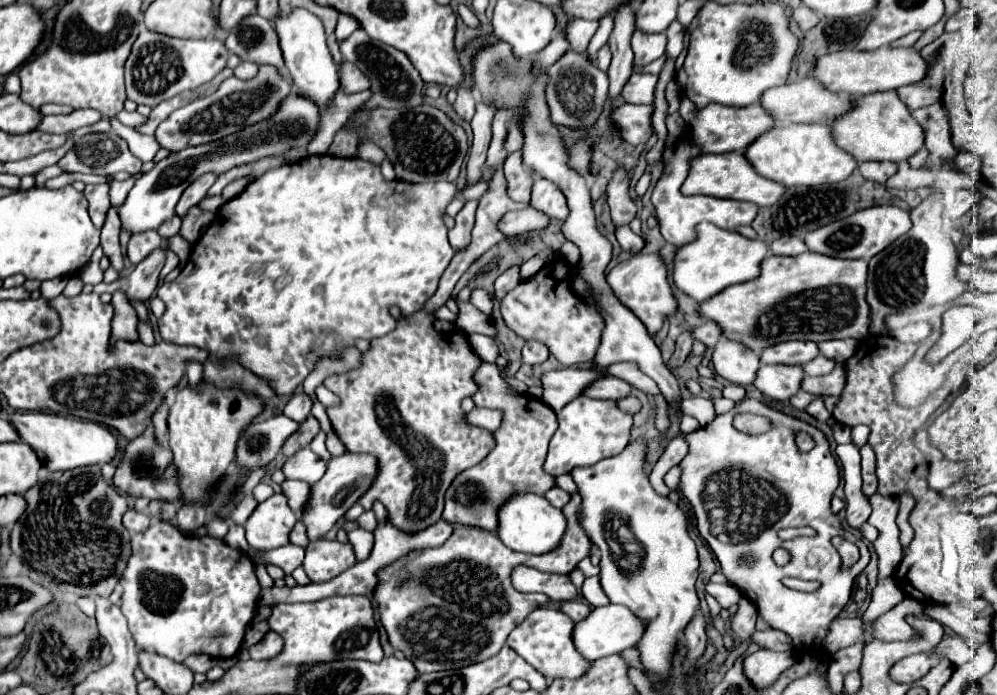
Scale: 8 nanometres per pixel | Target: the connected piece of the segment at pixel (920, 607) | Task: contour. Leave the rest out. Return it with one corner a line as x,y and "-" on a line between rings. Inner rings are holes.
904,598
892,610
882,614
878,618
878,622
874,622
874,628
872,628
874,638
876,638
876,630
880,630
880,638
878,640
908,640
908,638
912,638
914,630
904,620
910,614
912,616
924,614
924,604
914,600
914,598

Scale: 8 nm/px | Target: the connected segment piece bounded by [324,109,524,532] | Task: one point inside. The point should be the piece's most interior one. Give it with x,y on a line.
402,404

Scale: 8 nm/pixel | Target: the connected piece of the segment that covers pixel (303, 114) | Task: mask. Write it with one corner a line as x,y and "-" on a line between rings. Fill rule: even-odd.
292,92
282,104
280,110
270,118
254,126
246,126
242,132
228,136
218,142
202,144
202,146
192,146
180,152
172,152
164,160
160,160
150,172
142,174
136,178
134,188
128,192
128,198
124,204
118,208
118,216
122,222
122,230
130,234
140,234
146,230
158,230
158,226
174,216
174,206
180,198
180,194
202,174
206,172
216,172
222,174
230,170
232,166
254,162
266,156
274,156
280,152
286,152
290,148
306,148
308,142
312,140
316,126
318,126
318,108
306,100
296,96

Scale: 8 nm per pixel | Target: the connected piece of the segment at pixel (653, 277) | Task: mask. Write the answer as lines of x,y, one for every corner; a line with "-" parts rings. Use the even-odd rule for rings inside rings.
638,254
626,262
620,262
610,270
606,280
612,286
616,298
646,324
646,330
650,332
650,336
654,336
660,330
664,318
674,314
676,310
676,300
666,280
666,266
656,254

